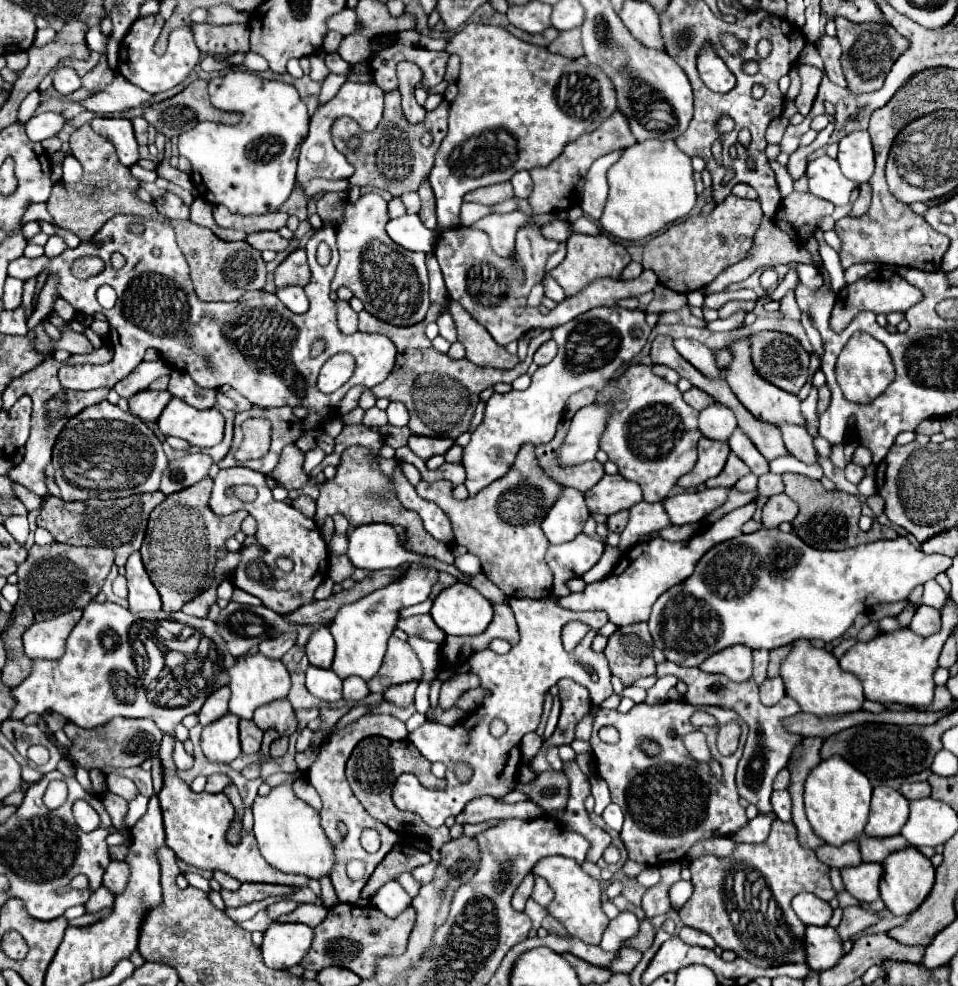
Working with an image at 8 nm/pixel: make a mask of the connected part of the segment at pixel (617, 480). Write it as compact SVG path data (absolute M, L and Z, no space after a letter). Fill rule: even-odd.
M605 475L595 487L585 491L585 503L589 513L613 515L623 509L631 509L639 503L641 489L637 483L627 481L621 475Z

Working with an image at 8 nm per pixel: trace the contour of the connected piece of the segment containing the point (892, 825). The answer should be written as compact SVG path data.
M875 787L871 813L865 825L869 837L897 835L909 817L909 801L893 787Z

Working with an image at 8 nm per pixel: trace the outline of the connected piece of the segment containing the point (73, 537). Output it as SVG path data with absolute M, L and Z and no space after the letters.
M161 491L147 493L147 495L131 495L125 499L109 499L109 501L89 499L89 501L73 501L73 503L67 503L59 497L49 495L45 499L45 505L39 511L37 525L47 529L57 543L95 545L95 547L105 545L115 551L117 565L125 565L127 557L141 549L149 513L163 501L165 501L165 495Z

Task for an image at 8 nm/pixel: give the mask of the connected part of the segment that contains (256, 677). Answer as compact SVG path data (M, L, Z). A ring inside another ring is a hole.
M245 653L237 657L235 665L229 669L229 689L231 689L231 699L229 699L229 711L235 713L241 719L251 719L253 711L261 705L267 705L269 701L277 701L287 697L291 689L291 679L289 671L279 659L265 657L263 653Z

